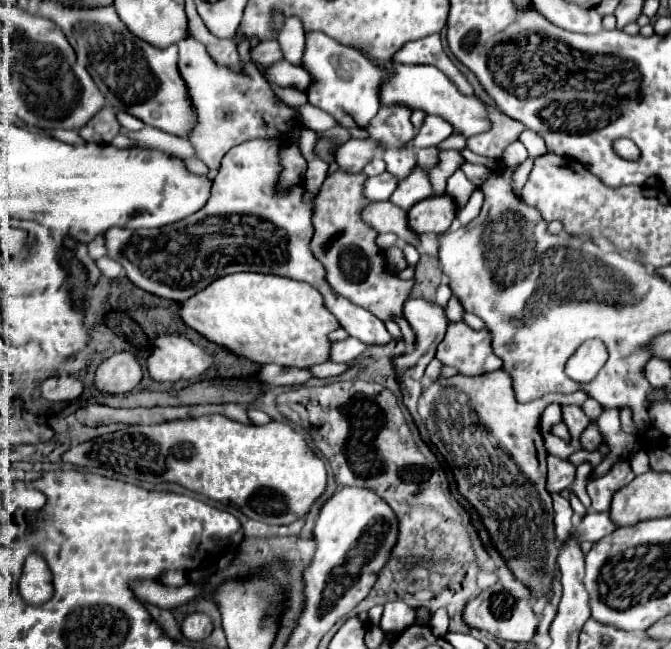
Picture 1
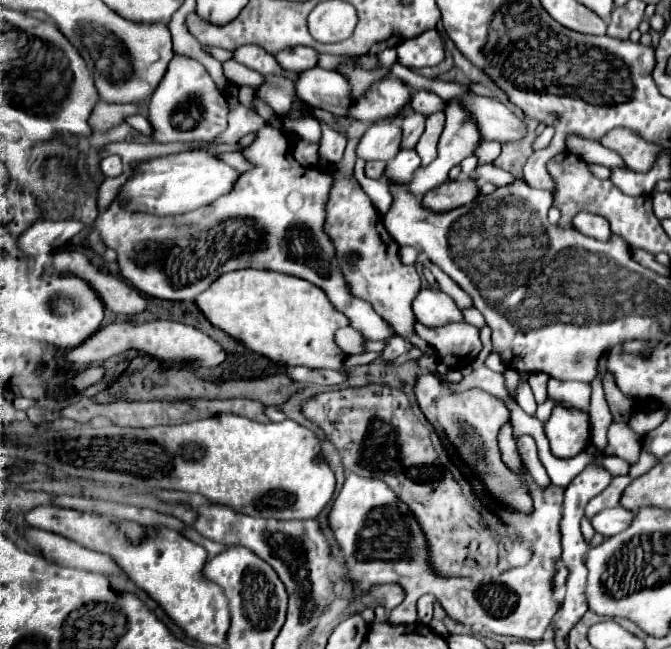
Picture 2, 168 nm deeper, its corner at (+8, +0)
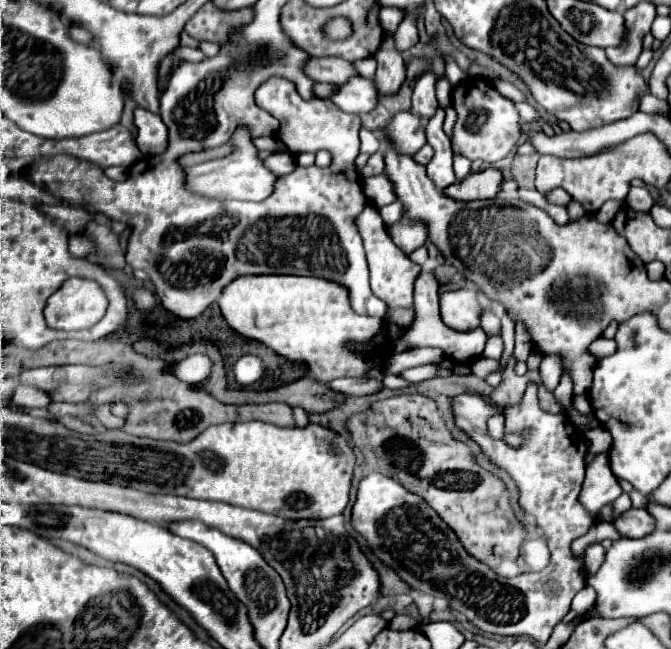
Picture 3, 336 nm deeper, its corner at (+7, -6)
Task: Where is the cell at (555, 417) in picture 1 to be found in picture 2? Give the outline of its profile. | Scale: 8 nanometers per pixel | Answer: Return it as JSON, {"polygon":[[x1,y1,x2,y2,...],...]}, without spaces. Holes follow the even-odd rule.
{"polygon":[[530,373,530,377,528,377,528,383,530,383,532,391,534,391,534,397,536,397,538,405,548,399,546,381,548,381,548,375,544,375,544,373]]}

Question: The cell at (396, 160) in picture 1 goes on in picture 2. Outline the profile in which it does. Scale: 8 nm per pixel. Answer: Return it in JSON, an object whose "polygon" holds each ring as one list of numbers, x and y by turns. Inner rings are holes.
{"polygon":[[410,113,408,117,402,119,400,127,402,127,402,143,400,149,414,149,422,131,424,131,424,117,418,113]]}

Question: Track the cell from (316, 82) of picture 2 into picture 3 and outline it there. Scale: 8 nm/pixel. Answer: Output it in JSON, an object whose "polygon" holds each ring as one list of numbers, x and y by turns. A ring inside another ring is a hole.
{"polygon":[[353,77,345,85,337,87,337,93,333,95,333,103,345,111,363,115,371,111,379,101,379,91,375,87,375,79,371,77]]}

